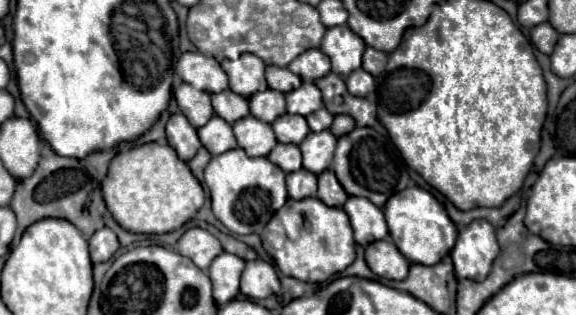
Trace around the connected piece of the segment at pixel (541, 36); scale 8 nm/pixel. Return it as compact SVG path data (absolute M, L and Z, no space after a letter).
M548 22L538 24L538 26L532 30L530 36L532 36L534 46L536 46L540 52L544 52L544 54L552 54L554 46L556 46L556 42L558 42L558 38L560 38L560 34L558 34Z

